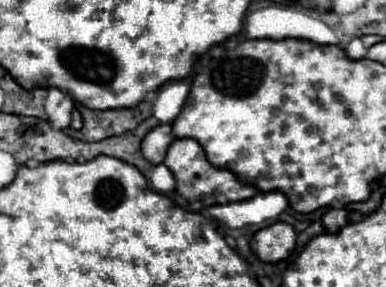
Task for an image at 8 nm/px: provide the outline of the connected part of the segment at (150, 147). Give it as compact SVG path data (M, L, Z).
M160 124L156 128L152 128L144 138L142 138L142 154L148 162L152 164L162 164L166 150L170 146L170 142L174 140L172 136L172 128L170 124Z

